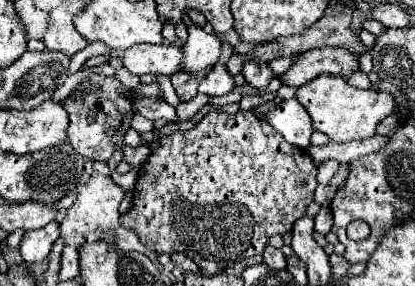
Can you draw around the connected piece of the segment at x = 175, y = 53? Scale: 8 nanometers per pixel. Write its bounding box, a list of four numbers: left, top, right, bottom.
[114,43,182,75]

